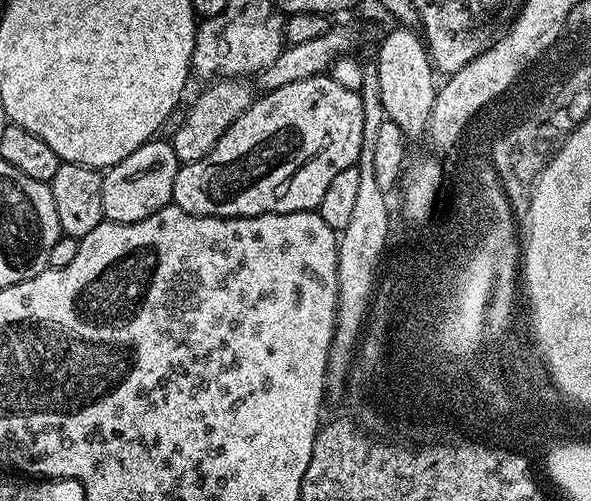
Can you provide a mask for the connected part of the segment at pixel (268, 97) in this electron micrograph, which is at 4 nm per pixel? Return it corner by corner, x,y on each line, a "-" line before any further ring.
329,74
305,78
302,82
289,82
289,86
272,88
262,93
263,97
252,99
249,110
221,134
217,146
192,164
184,164
179,169
177,178
173,182
173,194
171,199
174,207
180,208
183,212
188,212
194,216
263,216
266,212
309,212
318,209
321,197
325,195
325,189
328,188
329,182
333,182
334,176
341,174
341,170
354,168
358,165
358,155
361,154
361,140
364,133
364,115
362,114
362,98
358,92
345,90

